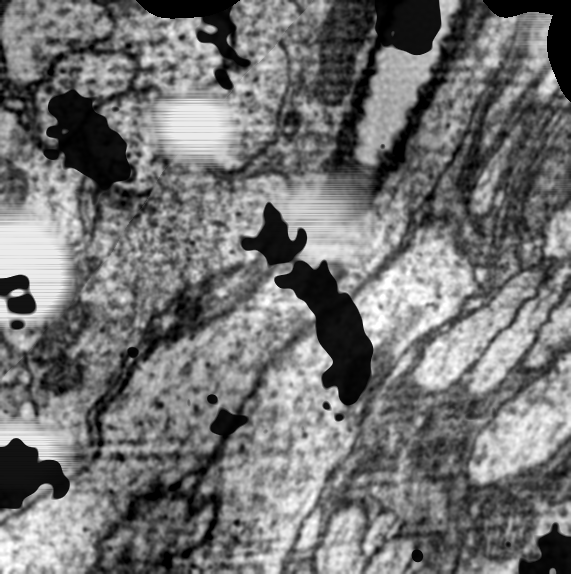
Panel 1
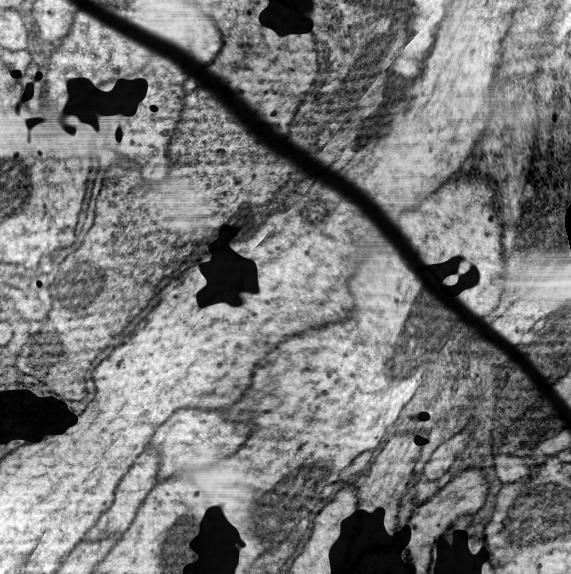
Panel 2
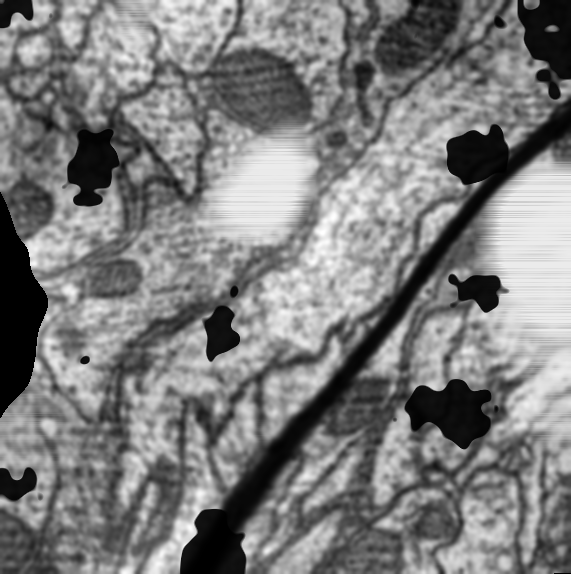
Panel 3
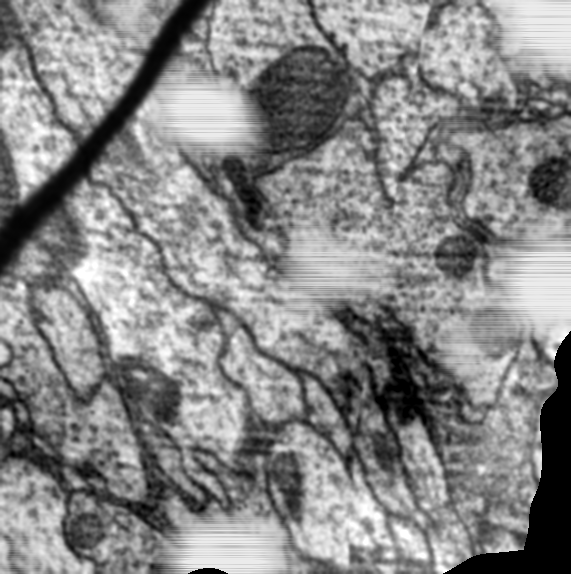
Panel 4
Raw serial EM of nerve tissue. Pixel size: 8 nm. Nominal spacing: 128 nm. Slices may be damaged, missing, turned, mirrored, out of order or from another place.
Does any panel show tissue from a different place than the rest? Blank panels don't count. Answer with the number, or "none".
none

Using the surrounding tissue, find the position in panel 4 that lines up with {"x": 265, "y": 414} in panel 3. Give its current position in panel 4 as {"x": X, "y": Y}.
{"x": 311, "y": 411}

